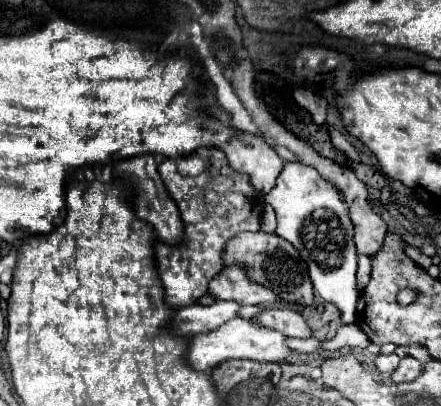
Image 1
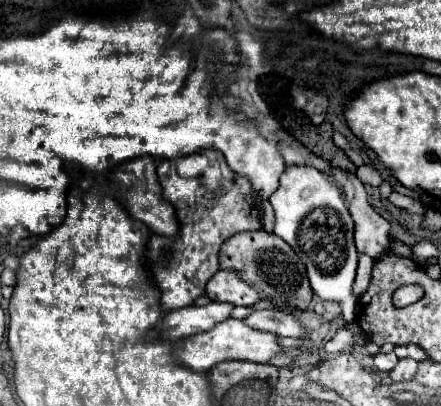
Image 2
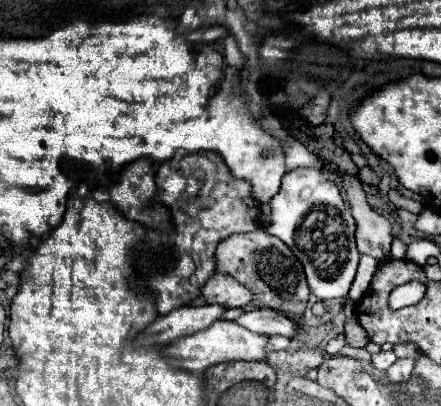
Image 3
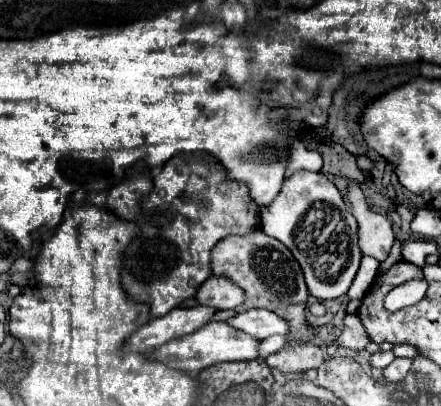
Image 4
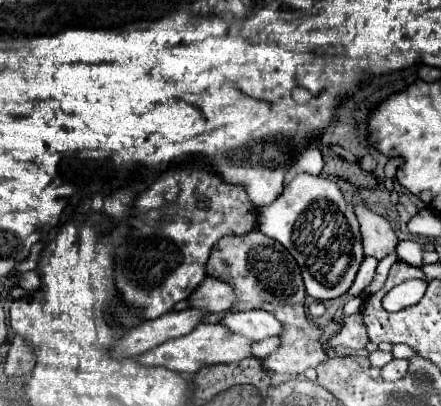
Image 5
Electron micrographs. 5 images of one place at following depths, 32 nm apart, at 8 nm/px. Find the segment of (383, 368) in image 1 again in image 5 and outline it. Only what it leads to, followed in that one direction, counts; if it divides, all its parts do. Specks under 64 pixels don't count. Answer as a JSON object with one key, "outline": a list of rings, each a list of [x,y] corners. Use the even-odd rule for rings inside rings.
{"outline":[[[376,350],[370,354],[370,364],[376,366],[376,368],[384,368],[388,362],[392,360],[392,352],[382,352],[382,350]]]}

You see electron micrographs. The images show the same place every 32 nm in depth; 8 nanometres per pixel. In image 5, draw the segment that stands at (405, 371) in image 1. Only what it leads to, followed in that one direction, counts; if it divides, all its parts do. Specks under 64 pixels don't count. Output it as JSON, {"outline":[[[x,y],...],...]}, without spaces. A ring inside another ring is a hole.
{"outline":[[[392,360],[390,364],[386,364],[386,368],[382,370],[382,378],[388,382],[396,382],[400,378],[404,378],[404,374],[408,372],[408,360]]]}

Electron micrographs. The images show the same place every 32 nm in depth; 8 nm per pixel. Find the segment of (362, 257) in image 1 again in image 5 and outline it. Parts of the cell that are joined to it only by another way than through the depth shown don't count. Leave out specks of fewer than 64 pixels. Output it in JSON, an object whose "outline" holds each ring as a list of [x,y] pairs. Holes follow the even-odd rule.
{"outline":[[[366,256],[366,258],[364,258],[364,262],[362,262],[358,274],[356,274],[356,280],[354,280],[354,284],[350,286],[350,290],[348,290],[350,296],[358,298],[358,296],[364,292],[364,288],[372,282],[372,278],[374,278],[374,274],[376,274],[376,266],[378,266],[378,260],[376,260],[376,258],[372,258],[372,256]]]}

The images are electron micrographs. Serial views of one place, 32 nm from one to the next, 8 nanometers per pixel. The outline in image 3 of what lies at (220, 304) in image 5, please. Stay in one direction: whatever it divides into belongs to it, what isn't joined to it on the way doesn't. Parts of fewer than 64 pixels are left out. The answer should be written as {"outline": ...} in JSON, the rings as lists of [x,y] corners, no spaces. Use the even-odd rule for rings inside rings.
{"outline":[[[214,274],[202,288],[202,296],[210,304],[228,304],[228,308],[246,306],[254,300],[254,292],[230,274]]]}

